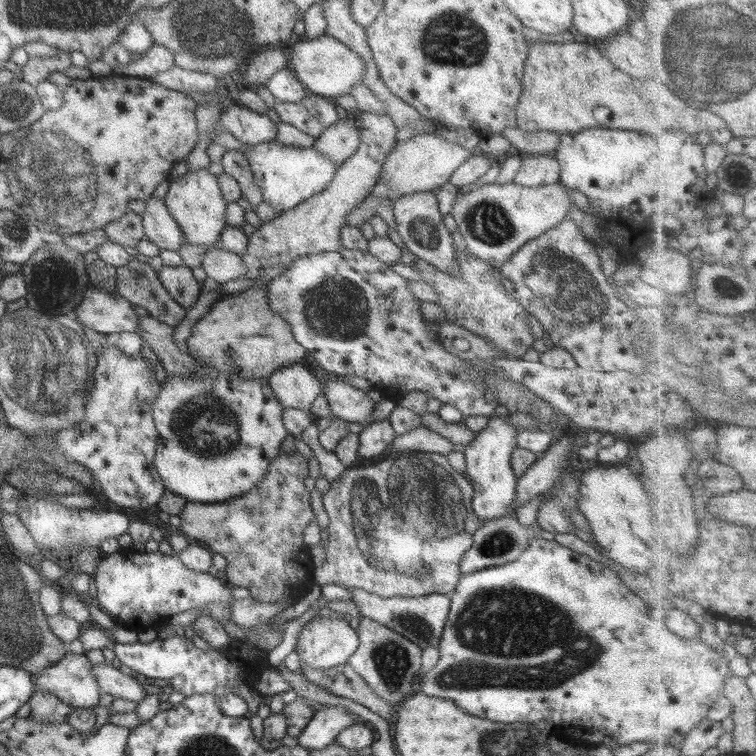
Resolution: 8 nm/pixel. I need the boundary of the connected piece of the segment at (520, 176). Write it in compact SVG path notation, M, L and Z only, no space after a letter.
M523 155L514 183L528 188L559 182L560 165L549 155Z

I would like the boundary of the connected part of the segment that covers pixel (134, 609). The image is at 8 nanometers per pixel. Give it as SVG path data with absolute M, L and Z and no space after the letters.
M122 549L112 555L104 555L98 563L96 573L93 577L98 589L98 606L106 610L106 614L112 617L116 625L128 630L139 632L152 628L153 624L162 618L171 618L176 614L186 612L186 610L209 609L208 616L214 621L224 626L226 621L230 621L228 601L232 601L231 586L225 584L217 577L210 576L210 573L198 573L186 568L177 558L177 555L166 555L158 552L140 553L132 549Z

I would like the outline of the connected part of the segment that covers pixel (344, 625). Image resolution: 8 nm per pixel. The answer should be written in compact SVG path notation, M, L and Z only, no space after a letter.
M319 616L302 628L293 654L299 656L303 668L334 668L348 662L359 641L357 630L353 630L344 618Z

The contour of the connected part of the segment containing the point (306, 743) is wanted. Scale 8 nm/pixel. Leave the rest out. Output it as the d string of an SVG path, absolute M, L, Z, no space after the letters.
M324 705L298 735L299 745L307 750L322 750L330 746L342 730L356 723L351 714L340 705Z

